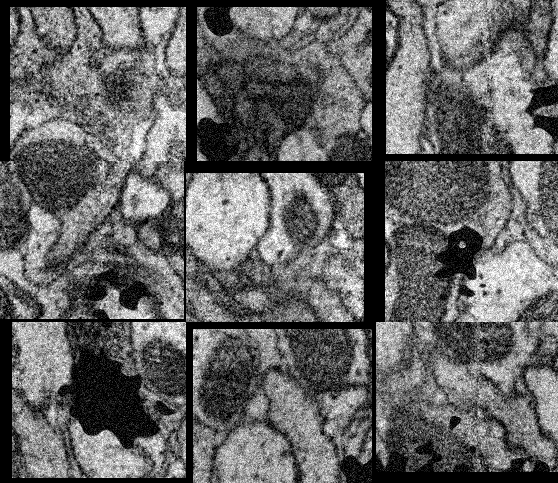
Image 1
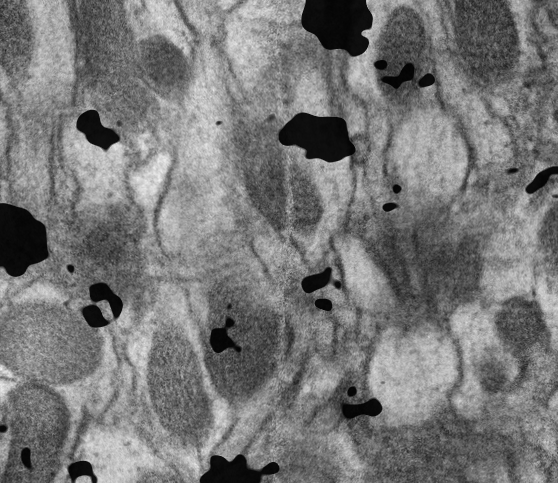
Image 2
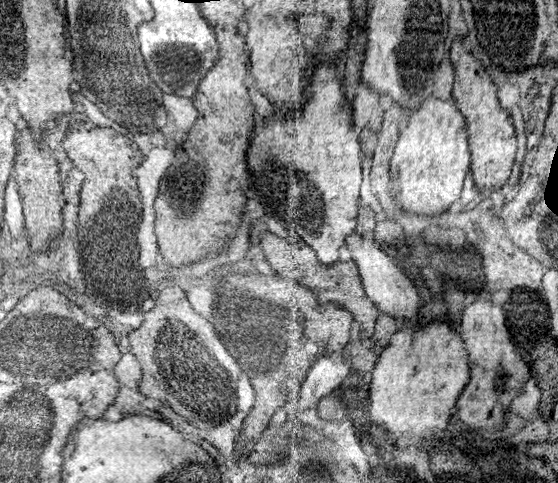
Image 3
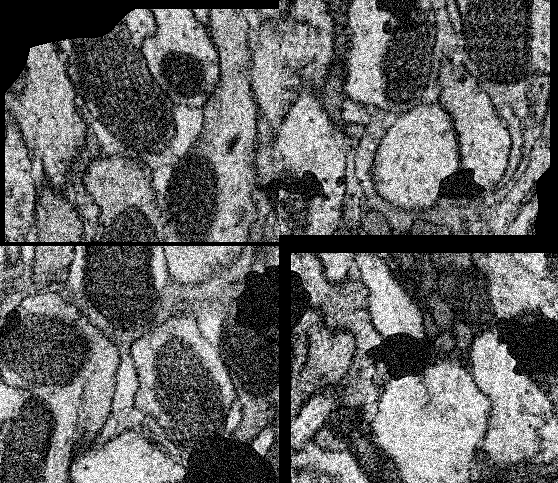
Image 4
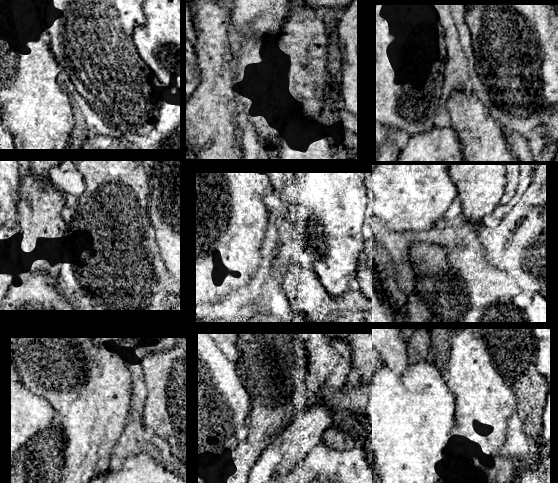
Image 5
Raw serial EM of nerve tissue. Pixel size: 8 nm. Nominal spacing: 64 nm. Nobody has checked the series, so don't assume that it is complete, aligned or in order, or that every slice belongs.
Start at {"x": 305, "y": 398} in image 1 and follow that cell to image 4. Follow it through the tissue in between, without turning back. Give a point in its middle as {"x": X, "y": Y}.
{"x": 486, "y": 144}

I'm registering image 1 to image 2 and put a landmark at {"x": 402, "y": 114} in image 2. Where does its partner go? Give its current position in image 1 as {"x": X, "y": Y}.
{"x": 229, "y": 439}

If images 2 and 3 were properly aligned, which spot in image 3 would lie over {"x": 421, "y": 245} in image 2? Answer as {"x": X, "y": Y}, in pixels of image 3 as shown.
{"x": 429, "y": 239}

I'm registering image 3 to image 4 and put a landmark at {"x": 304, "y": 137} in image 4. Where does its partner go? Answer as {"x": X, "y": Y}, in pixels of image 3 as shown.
{"x": 320, "y": 153}

